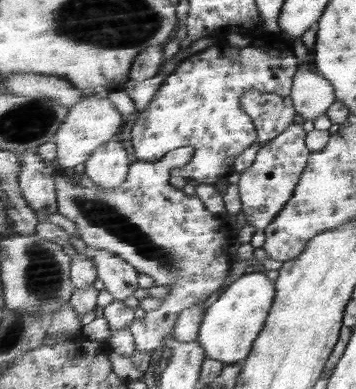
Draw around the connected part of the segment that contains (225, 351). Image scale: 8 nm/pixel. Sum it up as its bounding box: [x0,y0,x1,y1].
[200,273,278,364]

